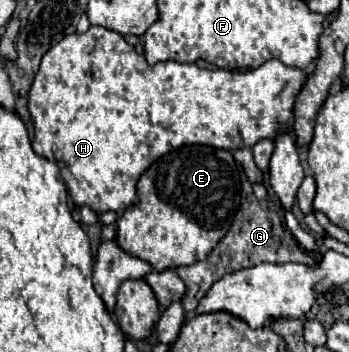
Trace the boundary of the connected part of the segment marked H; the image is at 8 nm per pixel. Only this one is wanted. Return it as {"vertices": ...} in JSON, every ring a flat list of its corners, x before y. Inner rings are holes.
{"vertices":[[90,26,88,32,84,34,70,34,66,38,62,38,56,46,52,46,52,50,48,50,48,54,44,54,40,70,34,78,34,84,30,88,30,114,32,114,32,122,34,122,34,152,50,162,54,162,56,166,60,166,62,178,70,198,74,200,76,206,90,206,96,214,104,214,108,210,114,212,122,212,128,206,138,202,136,196,136,182,138,178,144,174,144,170,158,160,160,156,164,156,170,150,176,150,180,146,186,144,204,144,204,146,212,146,212,148,222,148,222,150,236,150,236,148,252,148,258,140,262,138,272,138,272,134,276,134,276,126,288,126,288,130,292,128,292,104,294,98,298,94,298,90,302,88,306,80,306,74,298,68,288,68,284,66,280,60,268,60,266,64,262,64,256,70,248,70,248,72,228,72,228,70,210,70,210,68,200,68,196,64,180,64,174,60,168,62,158,62,156,66,150,66,144,58,144,54,136,54,136,50,124,42,124,38,120,38,118,32,112,32,108,28,100,28,100,26]]}

